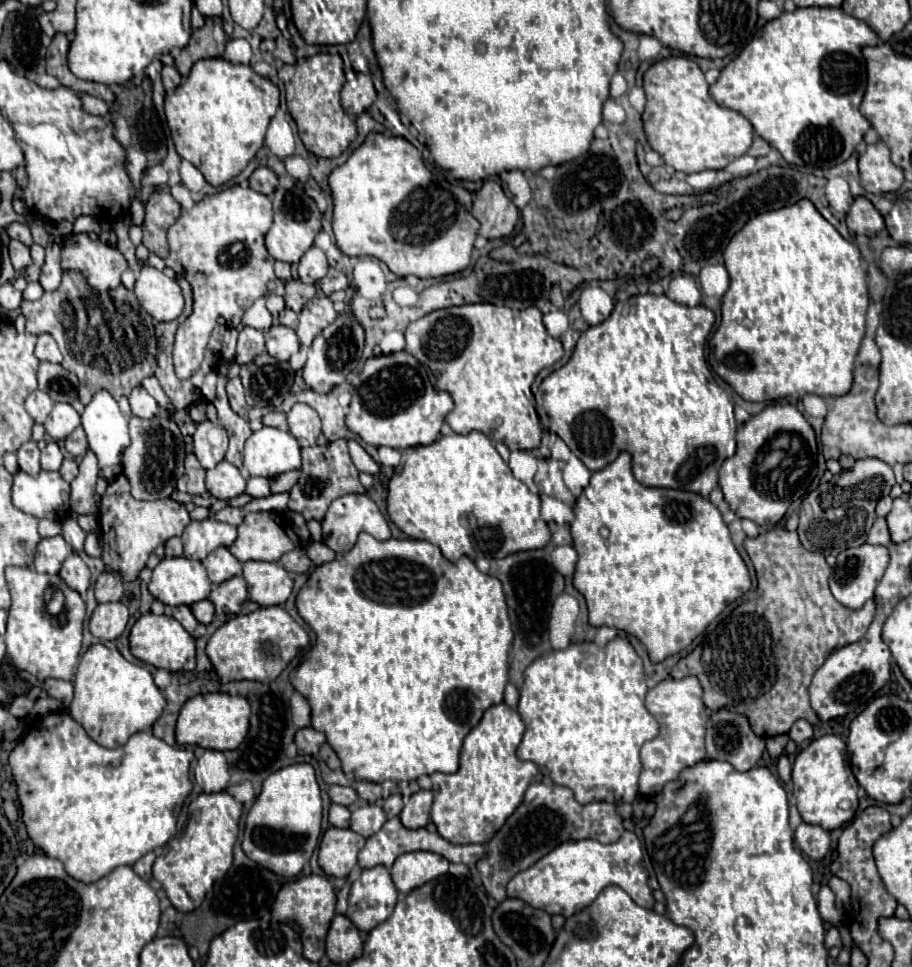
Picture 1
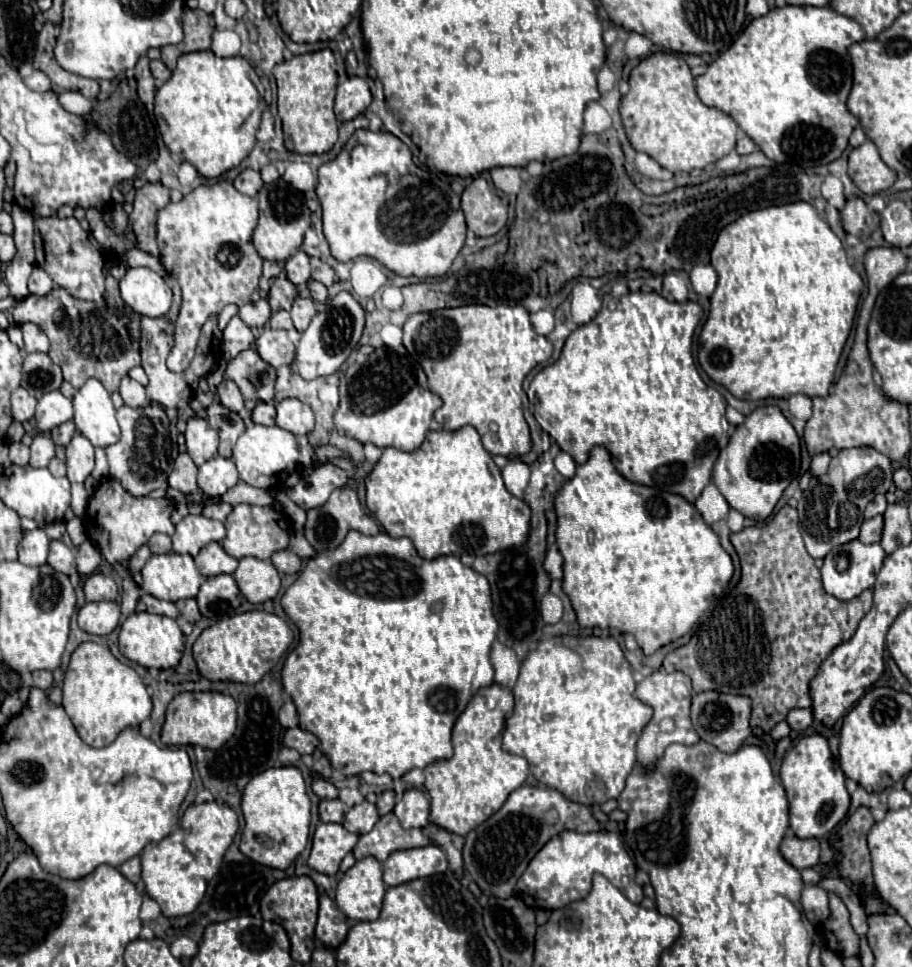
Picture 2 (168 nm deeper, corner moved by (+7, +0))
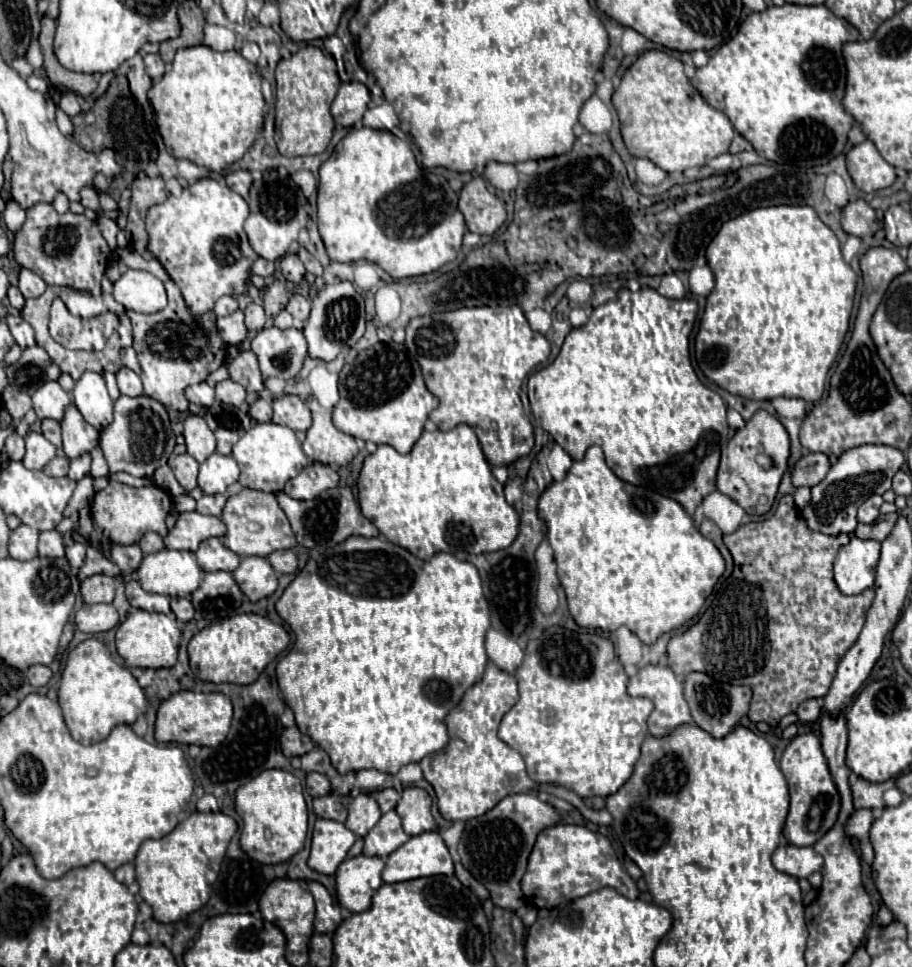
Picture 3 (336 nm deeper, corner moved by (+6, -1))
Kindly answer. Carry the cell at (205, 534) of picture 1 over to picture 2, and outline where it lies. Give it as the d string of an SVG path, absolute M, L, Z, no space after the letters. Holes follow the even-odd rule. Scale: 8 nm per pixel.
M185 516L173 534L173 550L177 554L197 556L197 552L209 542L221 542L225 538L225 526L219 520L205 516Z

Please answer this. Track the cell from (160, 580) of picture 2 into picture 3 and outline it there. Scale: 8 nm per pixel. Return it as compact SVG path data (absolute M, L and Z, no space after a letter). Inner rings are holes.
M162 549L158 553L144 555L136 573L144 591L168 597L192 595L204 575L192 551L174 549Z

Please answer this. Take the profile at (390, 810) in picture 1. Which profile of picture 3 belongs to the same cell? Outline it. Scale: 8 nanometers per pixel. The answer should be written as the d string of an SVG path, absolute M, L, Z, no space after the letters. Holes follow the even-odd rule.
M380 789L376 793L376 801L378 801L382 813L386 813L386 811L390 811L390 809L396 807L396 803L398 803L398 791L396 789Z

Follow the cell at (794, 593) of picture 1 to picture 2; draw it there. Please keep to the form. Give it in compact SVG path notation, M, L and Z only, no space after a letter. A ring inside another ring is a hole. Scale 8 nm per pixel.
M783 506L763 528L751 526L743 528L737 534L731 534L731 544L739 552L741 582L719 598L711 616L699 626L689 644L665 656L663 670L681 670L687 674L693 682L695 692L717 690L723 694L741 694L751 698L751 726L771 732L775 724L783 722L791 710L811 708L809 680L817 674L819 664L831 654L831 650L855 634L861 618L873 604L873 592L865 590L855 600L841 602L823 590L819 568L805 550L797 526L797 510L791 506Z

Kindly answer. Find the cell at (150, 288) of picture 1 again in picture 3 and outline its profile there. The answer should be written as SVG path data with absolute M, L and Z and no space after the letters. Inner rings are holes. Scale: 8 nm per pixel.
M126 269L114 283L114 299L136 313L156 313L166 307L164 283L148 271Z

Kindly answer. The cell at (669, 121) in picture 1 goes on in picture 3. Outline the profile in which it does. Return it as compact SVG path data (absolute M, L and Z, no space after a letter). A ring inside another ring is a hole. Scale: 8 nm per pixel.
M646 51L626 69L620 87L612 93L612 105L620 117L620 131L628 151L634 157L650 159L666 173L706 165L710 159L728 153L728 147L734 137L734 127L730 119L722 111L712 109L702 99L702 95L690 85L688 77L684 75L682 61L670 57L664 51Z

